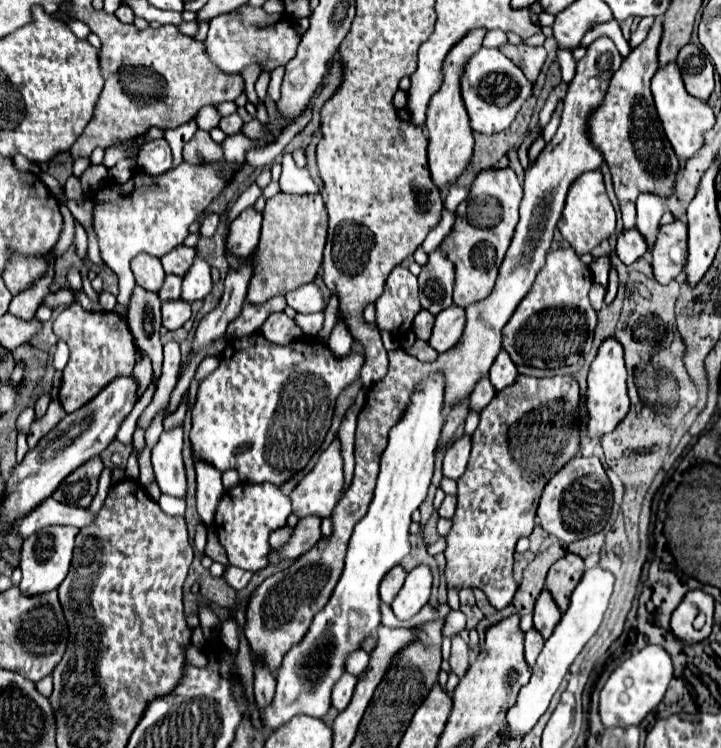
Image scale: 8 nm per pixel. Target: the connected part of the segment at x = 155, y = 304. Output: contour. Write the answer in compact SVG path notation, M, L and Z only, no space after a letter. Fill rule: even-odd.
M135 286L127 312L127 322L131 334L135 336L135 342L151 358L153 380L159 380L163 362L163 344L159 340L159 328L161 328L159 296L153 292L143 292L143 288Z

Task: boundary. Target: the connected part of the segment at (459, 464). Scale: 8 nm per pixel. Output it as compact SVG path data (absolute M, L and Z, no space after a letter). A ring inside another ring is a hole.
M463 434L445 452L445 458L443 458L443 476L457 480L465 472L465 468L467 468L469 454L471 454L471 436Z

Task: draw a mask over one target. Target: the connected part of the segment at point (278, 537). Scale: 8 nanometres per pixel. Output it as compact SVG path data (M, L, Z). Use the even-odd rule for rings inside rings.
M289 526L281 528L279 532L273 532L273 534L271 534L271 540L269 540L269 542L271 542L271 548L273 548L273 550L279 550L281 546L285 546L285 544L289 542L291 534L293 534L293 530L291 530Z

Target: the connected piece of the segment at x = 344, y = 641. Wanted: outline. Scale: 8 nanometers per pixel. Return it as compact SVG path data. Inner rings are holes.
M429 374L419 382L419 388L413 392L401 420L389 430L389 442L381 456L381 472L377 478L375 496L369 504L369 512L353 530L345 568L335 586L335 592L327 606L315 616L307 636L295 648L291 648L291 652L287 652L277 672L275 698L271 706L261 712L263 728L269 732L289 722L295 714L321 718L331 708L331 688L335 680L339 680L339 676L345 672L347 654L359 650L361 640L381 624L379 582L411 550L411 514L427 498L427 488L433 476L435 450L439 448L441 428L445 422L443 394L443 374Z

